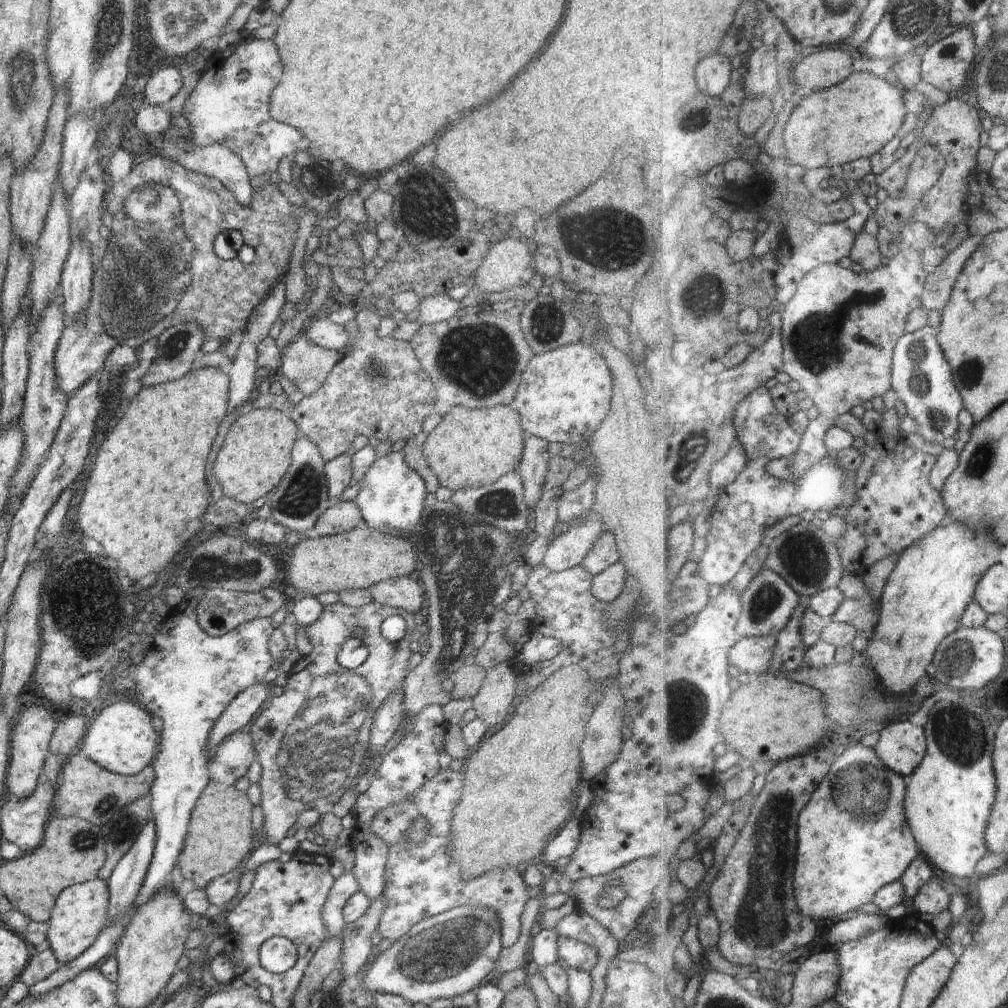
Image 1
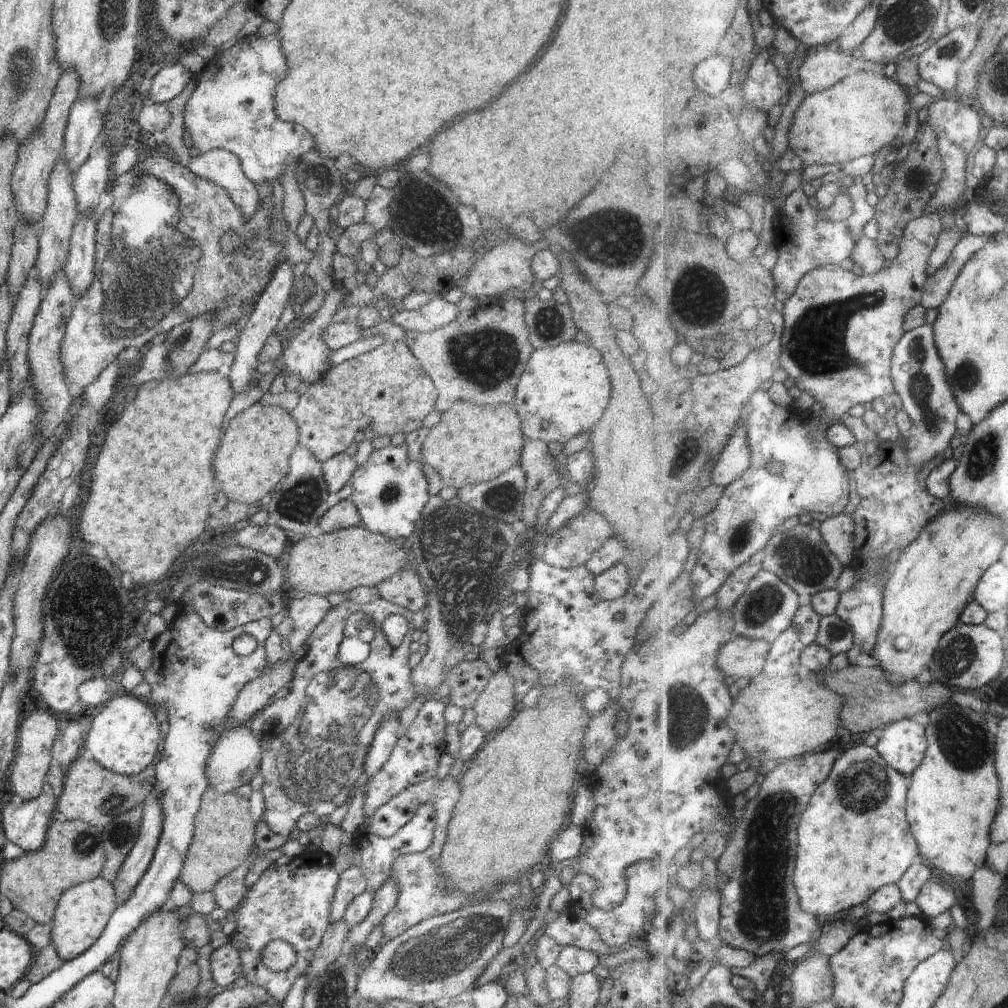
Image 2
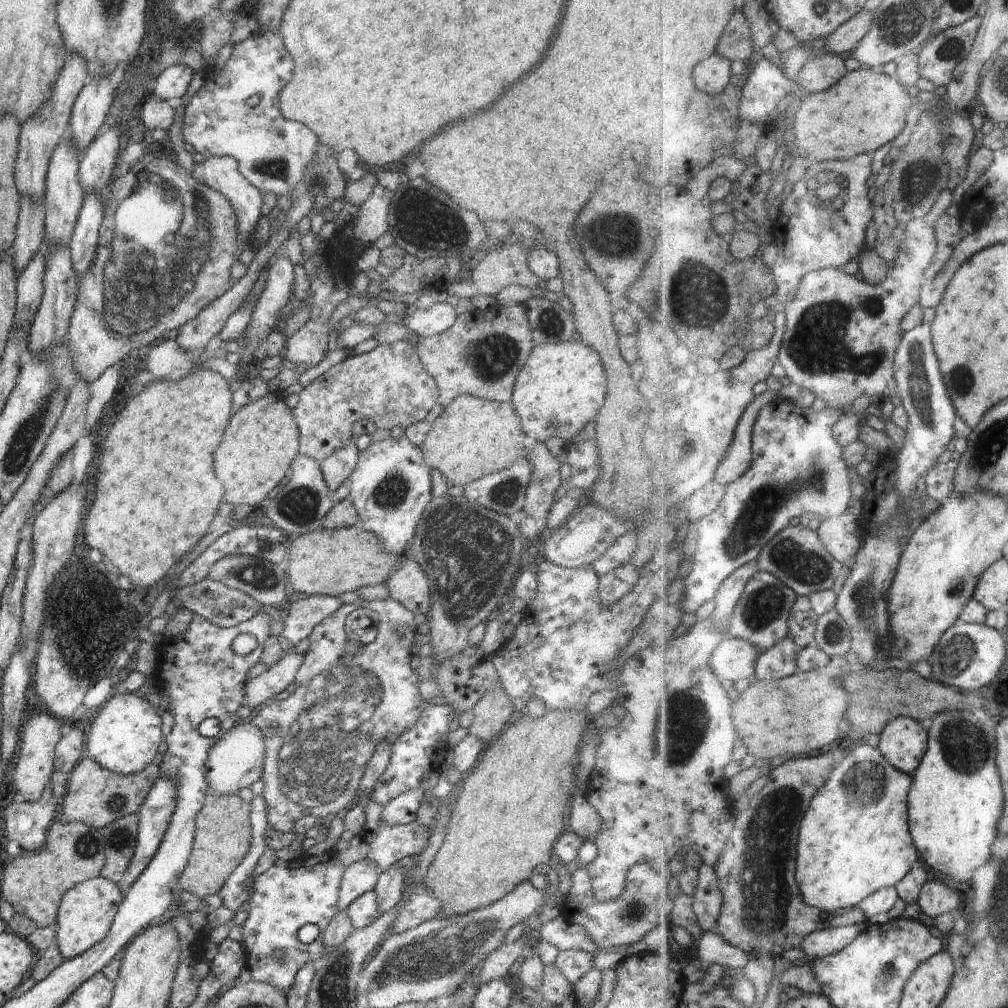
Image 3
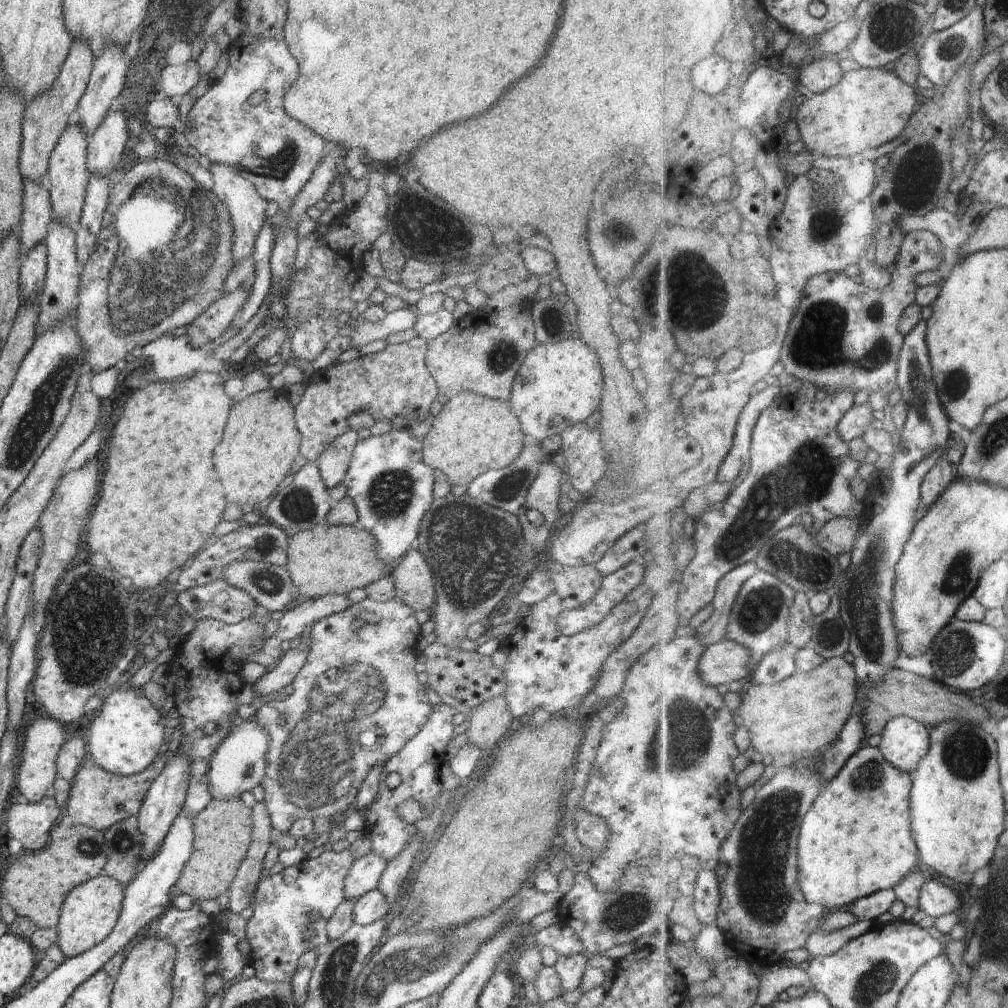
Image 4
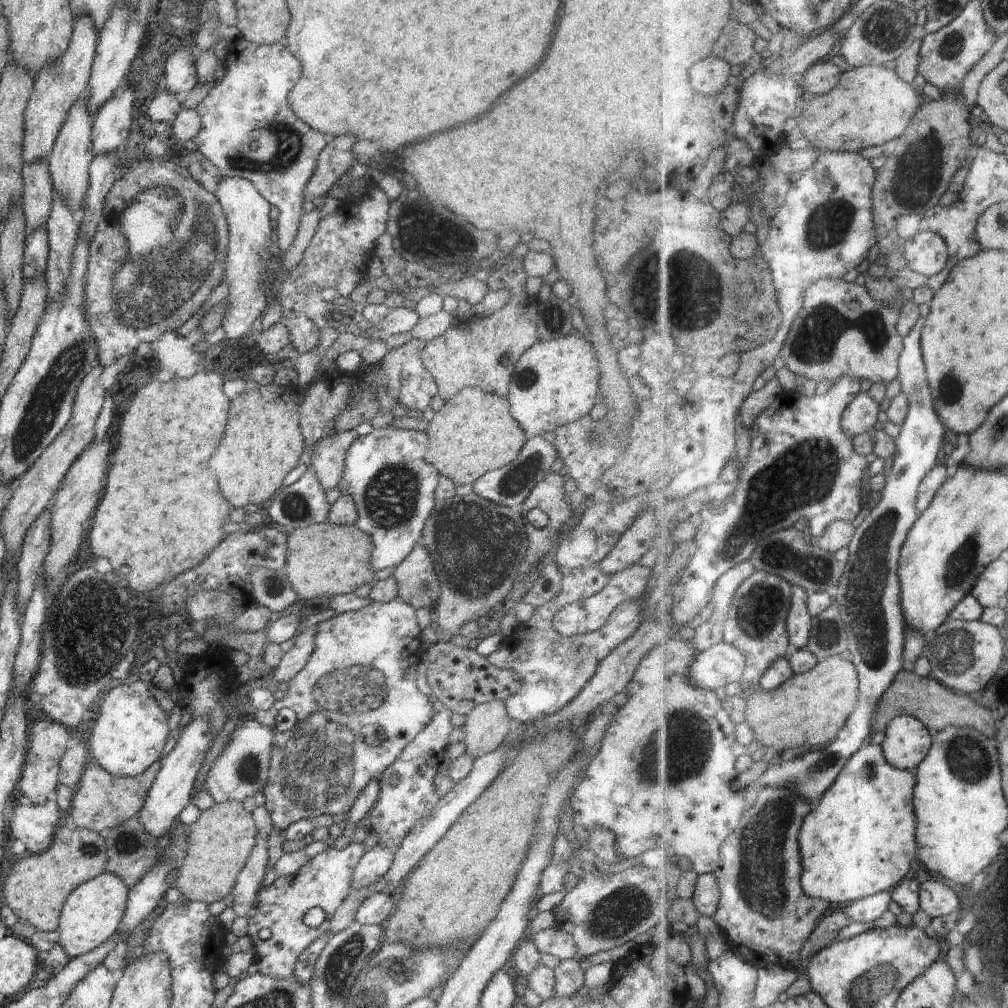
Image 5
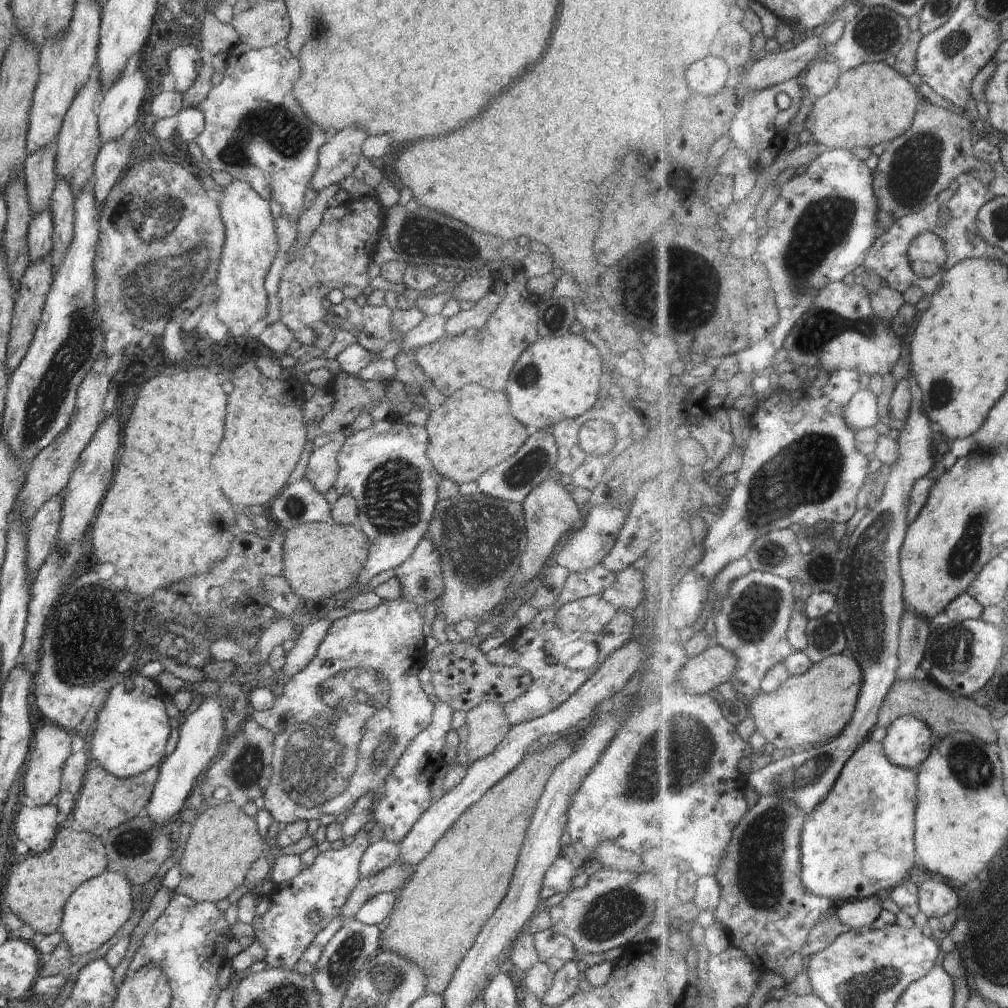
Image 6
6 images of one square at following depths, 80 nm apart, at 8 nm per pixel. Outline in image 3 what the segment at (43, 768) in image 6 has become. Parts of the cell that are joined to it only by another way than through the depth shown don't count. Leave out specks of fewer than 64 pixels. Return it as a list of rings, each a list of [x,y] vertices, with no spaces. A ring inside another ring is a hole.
[[[38,714],[38,716],[34,716],[32,720],[26,722],[24,728],[21,729],[22,744],[20,744],[18,762],[16,762],[13,770],[12,787],[27,802],[40,800],[42,794],[44,794],[44,790],[49,788],[50,778],[52,778],[52,772],[55,770],[56,746],[62,738],[62,724],[54,716]]]

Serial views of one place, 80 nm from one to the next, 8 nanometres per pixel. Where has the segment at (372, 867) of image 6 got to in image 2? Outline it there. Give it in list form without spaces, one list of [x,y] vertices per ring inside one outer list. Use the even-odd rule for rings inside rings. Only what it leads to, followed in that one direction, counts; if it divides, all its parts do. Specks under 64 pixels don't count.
[[[358,863],[353,864],[340,874],[338,884],[331,902],[329,922],[337,923],[343,920],[349,902],[366,891],[367,880]]]

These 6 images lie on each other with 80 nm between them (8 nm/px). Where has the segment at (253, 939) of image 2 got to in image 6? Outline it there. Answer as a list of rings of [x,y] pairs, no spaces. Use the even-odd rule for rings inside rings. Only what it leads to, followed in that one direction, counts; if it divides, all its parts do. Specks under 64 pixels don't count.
[[[368,827],[355,834],[351,844],[346,845],[340,850],[329,849],[315,858],[312,865],[303,867],[303,869],[288,882],[275,883],[272,892],[268,894],[270,908],[264,914],[258,915],[257,920],[251,924],[254,930],[254,938],[260,941],[265,950],[266,968],[282,969],[283,971],[294,971],[296,963],[302,956],[302,953],[310,946],[310,943],[321,933],[329,924],[341,913],[341,908],[347,901],[348,895],[356,888],[359,878],[359,866],[364,851],[370,846]],[[310,912],[319,912],[322,920],[318,924],[310,924],[308,914]]]

